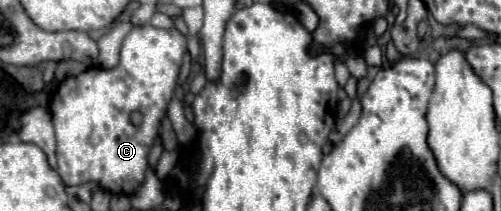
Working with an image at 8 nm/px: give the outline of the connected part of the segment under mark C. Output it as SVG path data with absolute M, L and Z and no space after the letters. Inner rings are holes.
M152 25L132 27L126 35L122 49L120 49L120 63L114 69L88 69L78 77L66 79L60 83L52 103L52 121L56 129L58 141L58 175L68 185L82 185L82 183L98 183L102 189L112 193L124 193L142 185L146 169L148 169L148 155L158 135L158 125L162 115L166 113L166 105L174 93L176 77L180 71L182 55L186 51L186 37L178 29L156 29ZM140 113L142 119L134 123L132 115Z

